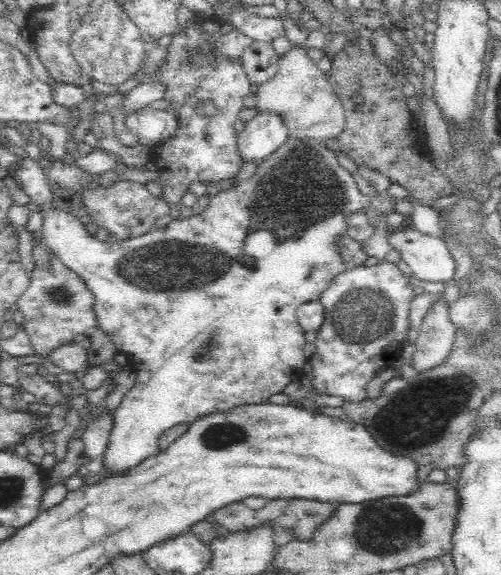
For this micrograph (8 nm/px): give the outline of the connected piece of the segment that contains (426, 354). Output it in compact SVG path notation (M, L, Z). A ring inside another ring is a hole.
M443 302L435 305L420 324L416 351L411 359L411 368L417 374L437 369L454 349L456 327L447 319L448 307Z

